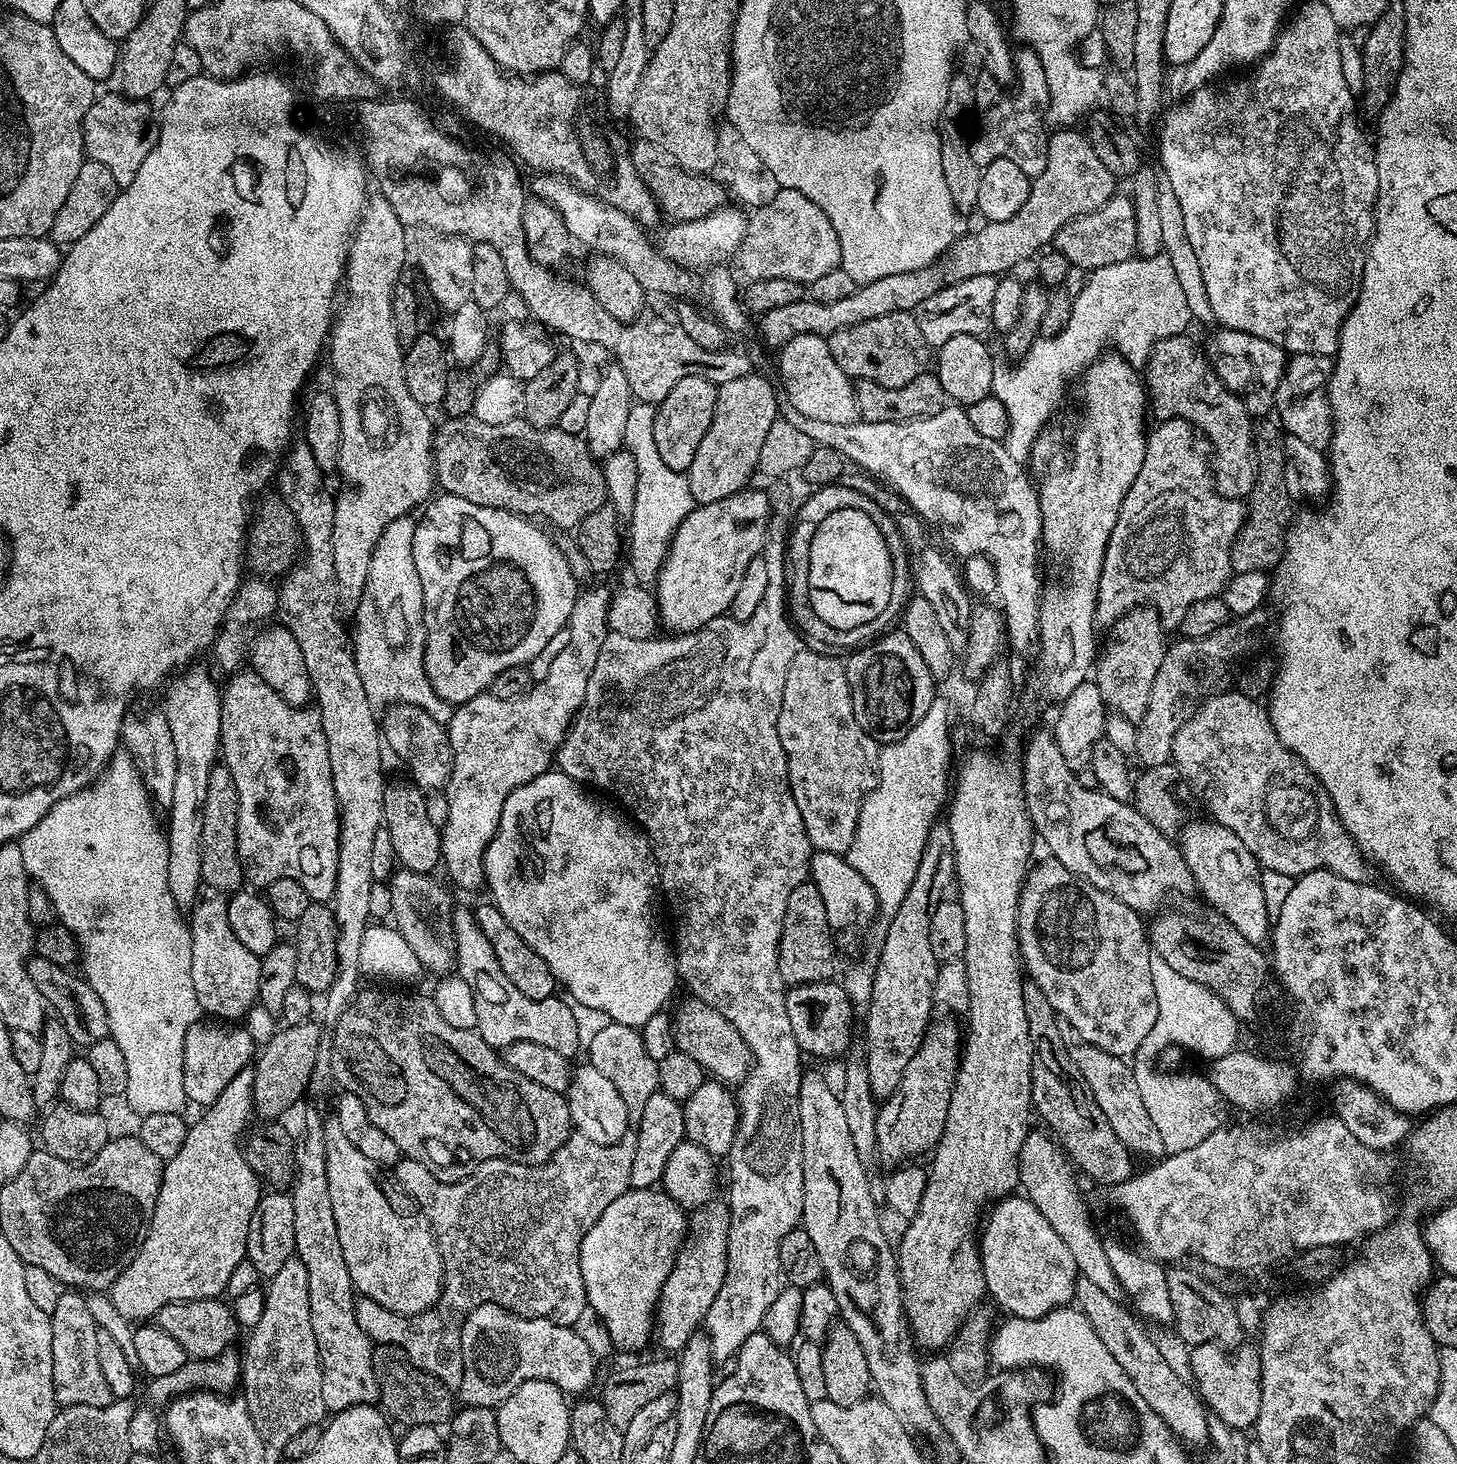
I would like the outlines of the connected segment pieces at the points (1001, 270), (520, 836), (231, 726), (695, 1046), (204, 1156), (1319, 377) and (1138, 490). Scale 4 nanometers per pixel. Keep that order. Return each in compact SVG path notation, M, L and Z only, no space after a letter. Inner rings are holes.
M1064 126L1056 130L1056 133L1053 131L1049 135L1046 170L1042 170L1042 174L1034 177L1030 194L1026 198L1026 202L1022 202L1022 210L1018 210L1018 214L1014 214L1014 218L1006 218L1006 222L989 220L981 223L982 226L977 232L966 233L967 231L965 231L963 234L957 235L956 240L948 247L948 251L933 264L919 268L917 272L890 274L887 278L878 278L878 282L861 284L854 290L854 294L850 294L850 298L842 298L839 302L829 304L805 298L798 302L790 302L790 306L778 306L774 310L765 312L761 319L764 321L760 324L761 330L764 331L765 342L773 350L779 350L796 335L818 335L827 338L846 326L858 326L858 322L870 322L870 318L882 318L882 314L915 313L916 307L922 302L926 302L926 298L930 298L930 294L938 294L938 290L942 290L946 286L966 282L966 278L978 278L979 276L1000 278L1011 273L1013 271L1011 268L1018 267L1023 260L1030 258L1032 260L1037 253L1047 249L1055 241L1058 230L1062 230L1062 226L1066 226L1066 222L1070 222L1082 214L1090 214L1094 210L1098 210L1098 206L1106 203L1117 191L1117 177L1112 176L1110 170L1106 170L1106 166L1102 166L1102 158L1098 158L1098 154L1094 154L1094 146L1087 135L1083 131L1075 132L1076 130L1075 127Z
M549 770L542 773L538 778L534 778L530 782L526 782L526 786L515 788L512 793L506 798L506 802L502 806L502 814L498 822L498 830L494 834L494 838L488 844L488 849L484 851L484 883L486 885L486 892L489 892L491 903L496 905L496 908L502 914L502 918L506 918L506 922L514 928L518 938L522 938L522 942L526 942L526 946L530 946L530 950L534 950L534 954L538 954L538 958L542 958L542 962L546 962L546 966L550 966L550 970L555 974L557 981L565 988L563 991L569 996L573 996L578 1002L582 1002L582 1006L594 1006L594 1010L602 1010L602 1014L608 1016L609 1021L613 1024L625 1024L631 1028L641 1029L647 1021L663 1013L668 1007L668 999L672 996L672 991L675 990L676 984L678 988L678 969L676 967L676 958L674 955L673 945L664 937L664 928L660 925L660 912L656 909L656 896L658 900L658 893L661 891L660 887L660 866L656 862L656 856L652 853L652 841L640 831L639 827L631 819L623 818L620 820L621 813L615 807L607 808L600 800L595 800L591 796L593 793L587 787L581 786L572 780L565 772L559 770Z
M240 670L231 677L232 680L222 688L220 698L220 752L223 767L230 770L234 786L238 790L238 858L244 871L245 881L249 885L266 886L278 878L292 878L306 890L309 901L328 902L336 893L336 875L338 874L338 842L340 841L340 807L334 794L334 778L330 774L330 750L326 746L326 734L322 730L320 714L315 707L292 708L262 678L251 670Z
M687 999L681 1002L672 1020L675 1047L690 1054L690 1058L694 1058L694 1062L698 1062L698 1066L702 1066L709 1077L719 1080L725 1086L739 1086L752 1069L751 1050L738 1030L734 1030L734 1026L730 1026L730 1022L726 1022L718 1010L701 1000Z
M204 1110L200 1117L195 1121L191 1121L188 1133L186 1134L186 1142L182 1142L182 1150L178 1150L178 1154L174 1154L174 1158L170 1158L164 1164L164 1181L160 1184L158 1190L158 1198L154 1206L154 1214L148 1223L148 1233L142 1242L142 1246L138 1250L138 1254L130 1262L130 1266L126 1266L122 1270L122 1274L112 1283L110 1289L110 1299L114 1310L118 1310L118 1314L122 1314L130 1322L148 1322L155 1317L158 1310L162 1310L162 1306L166 1306L170 1302L178 1302L179 1300L215 1300L225 1295L228 1283L230 1282L230 1273L234 1270L234 1266L238 1266L238 1262L242 1262L248 1255L246 1250L246 1234L250 1226L250 1218L254 1214L254 1210L258 1206L262 1195L262 1180L256 1176L254 1170L250 1166L246 1166L241 1156L241 1145L238 1140L228 1133L227 1130L216 1132L217 1113L212 1110Z
M1294 354L1289 357L1282 382L1275 391L1273 411L1278 416L1279 427L1292 437L1323 451L1332 440L1332 413L1328 398L1322 391L1332 376L1335 359L1328 355ZM1320 391L1320 394L1316 394Z
M1160 420L1157 425L1153 432L1151 429L1147 433L1142 470L1138 470L1138 478L1134 478L1134 486L1130 486L1122 502L1106 546L1096 591L1097 625L1111 626L1130 609L1151 606L1160 615L1165 629L1179 629L1186 610L1190 610L1194 602L1220 596L1234 574L1230 554L1236 535L1244 524L1245 501L1231 500L1218 494L1212 483L1210 456L1205 441L1192 425L1184 420Z

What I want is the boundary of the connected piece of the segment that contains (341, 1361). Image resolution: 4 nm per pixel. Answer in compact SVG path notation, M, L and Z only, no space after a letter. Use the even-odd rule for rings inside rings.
M316 1126L295 1145L295 1179L290 1185L294 1202L295 1259L306 1266L310 1285L310 1326L314 1326L314 1338L318 1342L318 1354L322 1366L322 1402L329 1413L335 1414L363 1404L375 1405L379 1401L378 1382L374 1378L372 1365L372 1341L356 1321L356 1301L350 1278L346 1270L346 1258L342 1258L342 1245L338 1242L338 1226L334 1226L334 1209L330 1207L330 1186L326 1186L326 1150L324 1149L323 1127Z

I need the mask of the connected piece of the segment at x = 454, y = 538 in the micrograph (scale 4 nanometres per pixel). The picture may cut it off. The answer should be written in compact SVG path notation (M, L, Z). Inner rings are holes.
M447 494L438 496L423 509L424 517L419 517L412 539L412 553L414 566L418 566L418 582L422 582L424 599L424 669L430 686L436 691L438 698L442 698L449 706L459 706L465 704L470 698L487 693L492 687L492 679L502 674L502 670L510 670L510 666L519 664L526 666L534 658L534 654L539 654L546 647L546 642L550 642L550 638L558 634L558 630L567 628L570 610L574 610L578 587L576 588L577 577L569 567L565 553L563 551L560 553L552 545L551 540L532 525L535 523L531 519L517 516L516 513L508 512L504 508L478 506L474 502L466 502L466 498Z

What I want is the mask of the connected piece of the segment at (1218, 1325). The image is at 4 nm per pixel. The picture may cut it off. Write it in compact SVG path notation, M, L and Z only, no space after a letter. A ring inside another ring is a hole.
M1176 1264L1167 1269L1166 1284L1170 1292L1171 1306L1174 1307L1174 1330L1183 1341L1192 1347L1194 1345L1218 1343L1232 1348L1241 1343L1241 1314L1236 1312L1235 1301L1228 1298L1220 1289L1204 1280L1194 1271Z

